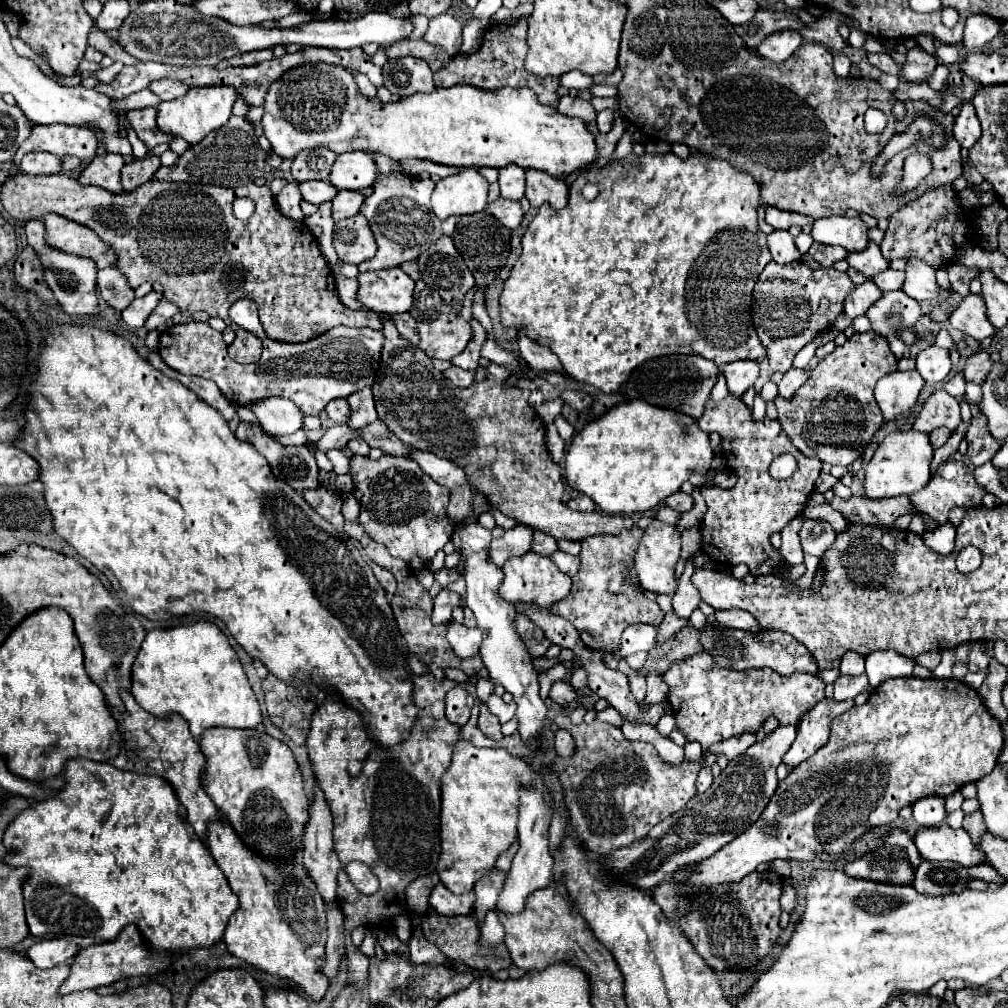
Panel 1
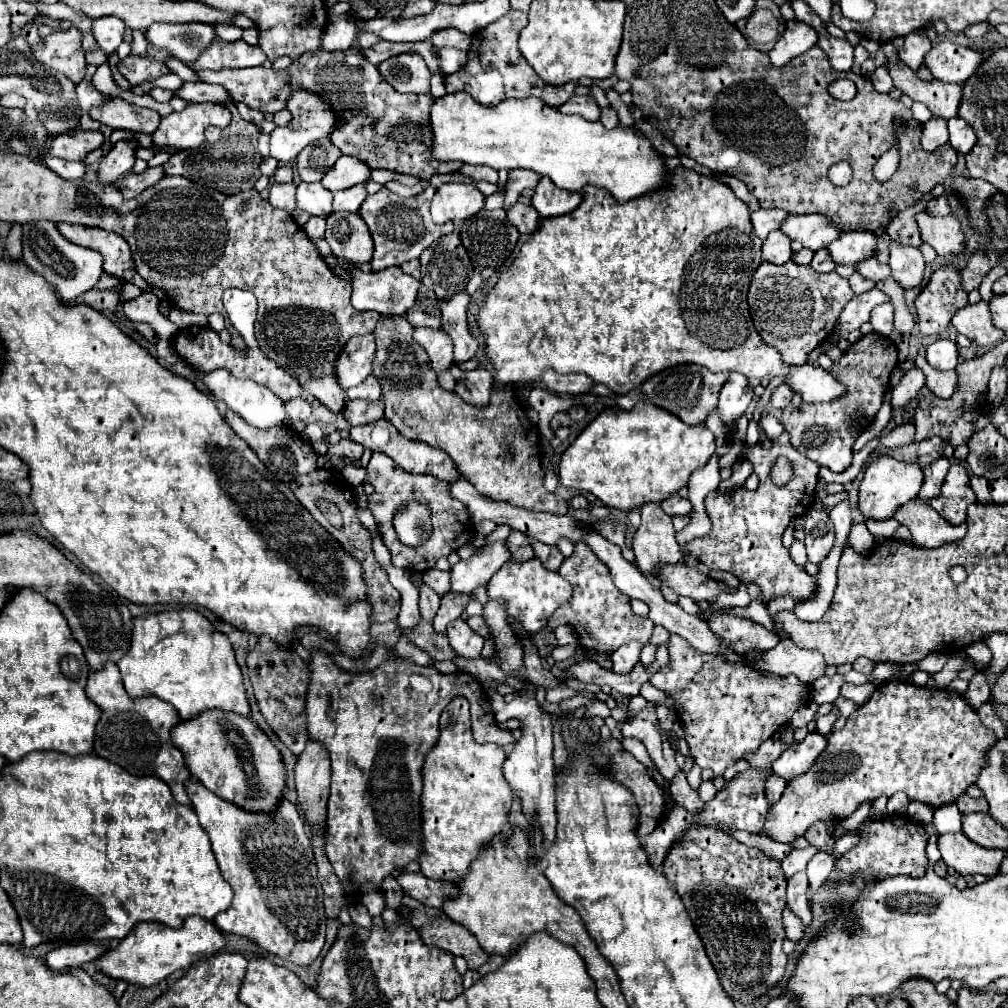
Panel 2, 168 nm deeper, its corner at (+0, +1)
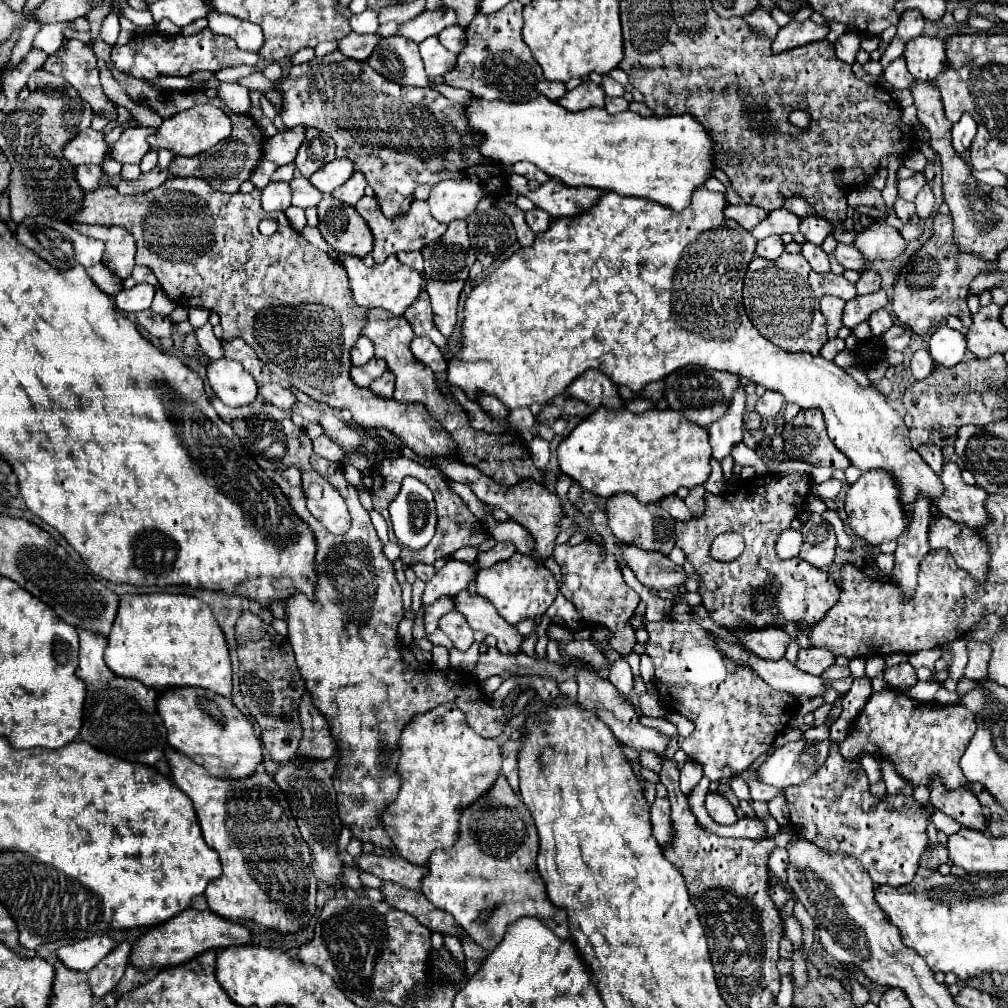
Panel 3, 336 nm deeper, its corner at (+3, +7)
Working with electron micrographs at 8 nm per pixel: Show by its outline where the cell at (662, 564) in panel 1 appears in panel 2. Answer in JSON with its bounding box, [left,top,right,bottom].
[631,504,681,574]

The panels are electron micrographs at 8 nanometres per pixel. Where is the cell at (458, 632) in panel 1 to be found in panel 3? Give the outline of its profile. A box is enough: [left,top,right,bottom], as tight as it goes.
[440,612,474,650]

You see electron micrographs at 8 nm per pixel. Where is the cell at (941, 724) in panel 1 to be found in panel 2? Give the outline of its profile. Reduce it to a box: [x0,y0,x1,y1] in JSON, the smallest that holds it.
[761,680,993,844]

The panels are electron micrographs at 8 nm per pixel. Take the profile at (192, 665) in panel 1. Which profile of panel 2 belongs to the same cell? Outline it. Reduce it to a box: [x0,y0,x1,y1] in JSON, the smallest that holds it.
[117,610,249,720]

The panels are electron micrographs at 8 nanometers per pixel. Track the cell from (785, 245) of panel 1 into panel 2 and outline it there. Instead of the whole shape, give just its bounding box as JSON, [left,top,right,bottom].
[763,230,791,264]

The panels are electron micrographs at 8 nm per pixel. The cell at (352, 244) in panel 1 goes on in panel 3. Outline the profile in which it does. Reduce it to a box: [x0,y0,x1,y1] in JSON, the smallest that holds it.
[318,196,372,258]

